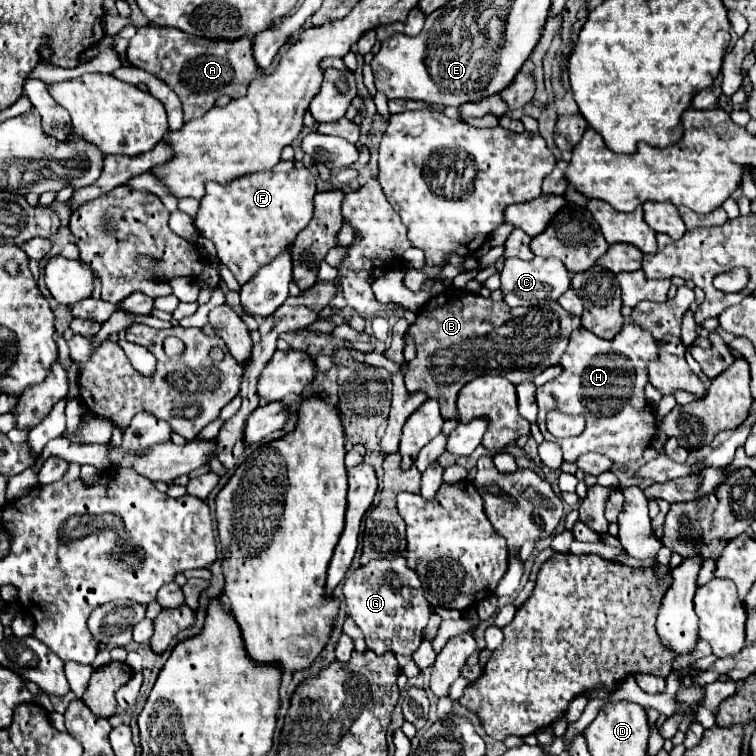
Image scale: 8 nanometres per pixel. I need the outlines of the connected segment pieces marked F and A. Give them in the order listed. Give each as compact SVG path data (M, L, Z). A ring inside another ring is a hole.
M294 169L290 173L256 171L240 175L226 185L210 181L206 183L206 195L200 199L194 225L216 245L220 261L244 285L278 249L286 249L308 225L314 211L314 193L316 181L308 169Z
M146 25L136 31L128 45L128 61L138 69L156 75L176 91L182 101L184 121L202 117L214 107L220 95L228 95L230 99L244 97L248 83L262 75L252 57L250 37L242 37L238 41L206 41L172 27L156 25Z

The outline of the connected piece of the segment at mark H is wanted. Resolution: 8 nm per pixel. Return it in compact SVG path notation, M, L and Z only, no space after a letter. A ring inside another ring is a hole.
M628 323L614 341L596 337L586 329L576 329L570 335L570 343L562 355L562 375L546 385L538 387L538 427L546 441L554 441L564 451L564 461L576 463L584 453L600 453L610 457L614 463L628 463L640 459L644 449L650 445L656 433L656 417L650 403L646 403L644 387L648 383L648 361L640 357L642 365L626 365L626 357L616 353L652 353L652 361L658 353L656 339L646 329ZM618 357L618 359L616 359ZM560 411L568 415L582 415L586 419L586 429L582 435L572 439L556 439L546 429L546 413Z

